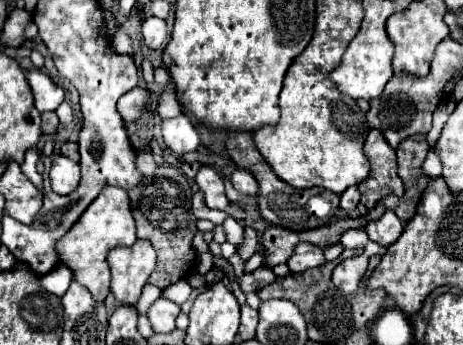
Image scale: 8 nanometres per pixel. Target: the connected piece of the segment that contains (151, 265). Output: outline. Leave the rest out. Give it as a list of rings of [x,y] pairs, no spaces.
[[[137,240],[129,248],[113,248],[107,256],[111,268],[111,292],[121,304],[135,304],[141,288],[155,270],[155,250],[149,240]]]

